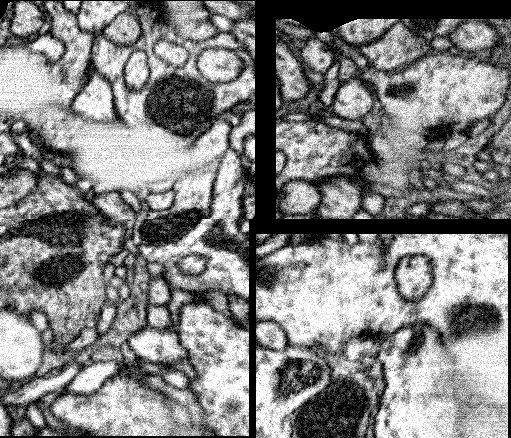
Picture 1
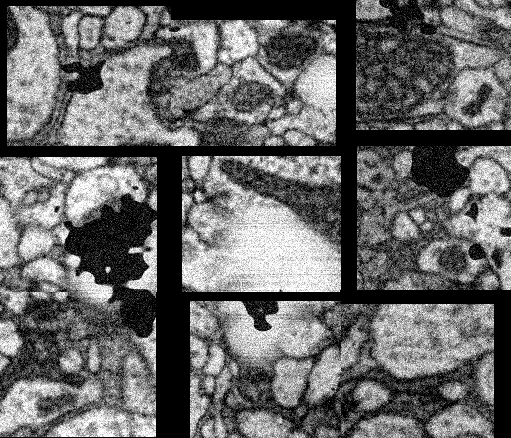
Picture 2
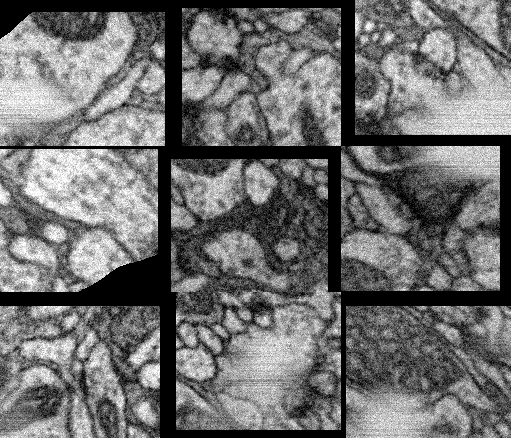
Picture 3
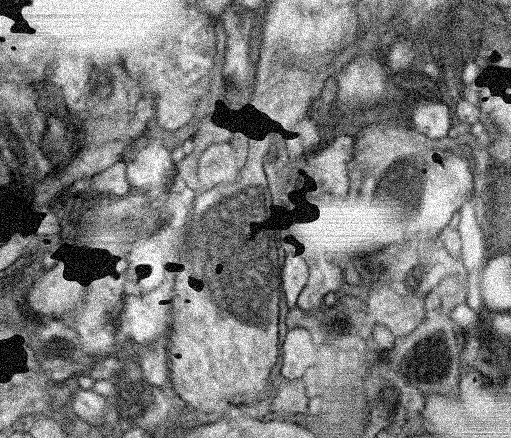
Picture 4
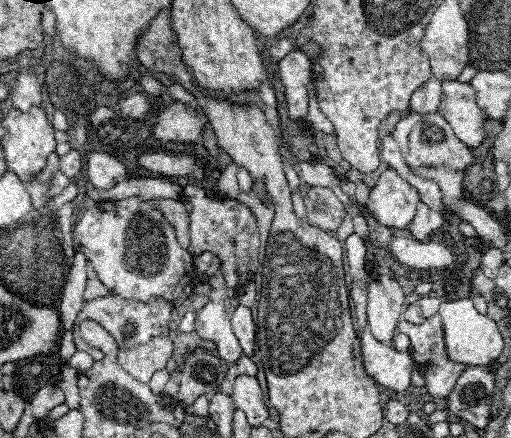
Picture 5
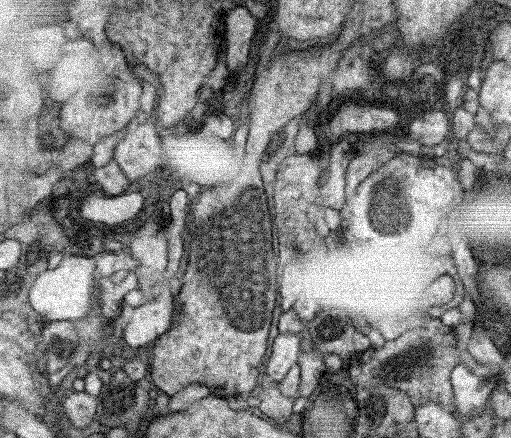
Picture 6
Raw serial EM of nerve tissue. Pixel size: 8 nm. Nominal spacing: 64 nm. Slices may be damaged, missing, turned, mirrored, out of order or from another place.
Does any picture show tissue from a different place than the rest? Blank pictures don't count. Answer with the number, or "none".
1

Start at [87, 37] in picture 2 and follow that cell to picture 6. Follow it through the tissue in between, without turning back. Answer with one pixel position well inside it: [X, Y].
[279, 408]

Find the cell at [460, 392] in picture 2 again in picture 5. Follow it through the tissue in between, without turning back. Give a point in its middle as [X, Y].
[283, 46]

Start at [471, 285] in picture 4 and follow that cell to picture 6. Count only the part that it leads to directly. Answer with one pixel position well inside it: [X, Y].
[469, 311]

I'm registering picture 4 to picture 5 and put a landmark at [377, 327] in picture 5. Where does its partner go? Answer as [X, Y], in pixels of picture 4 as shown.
[157, 272]

